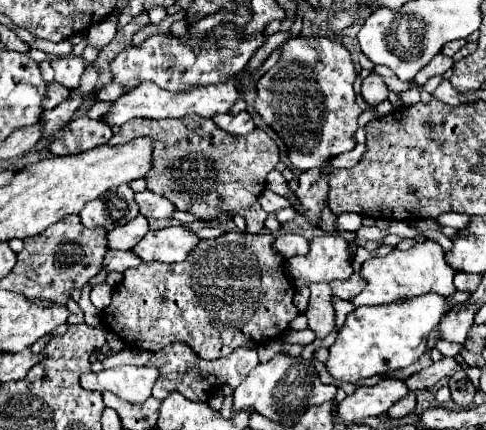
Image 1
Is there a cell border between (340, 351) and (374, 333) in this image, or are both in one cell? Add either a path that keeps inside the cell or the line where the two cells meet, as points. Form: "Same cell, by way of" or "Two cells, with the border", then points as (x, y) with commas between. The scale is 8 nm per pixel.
Same cell, by way of (362, 346)

